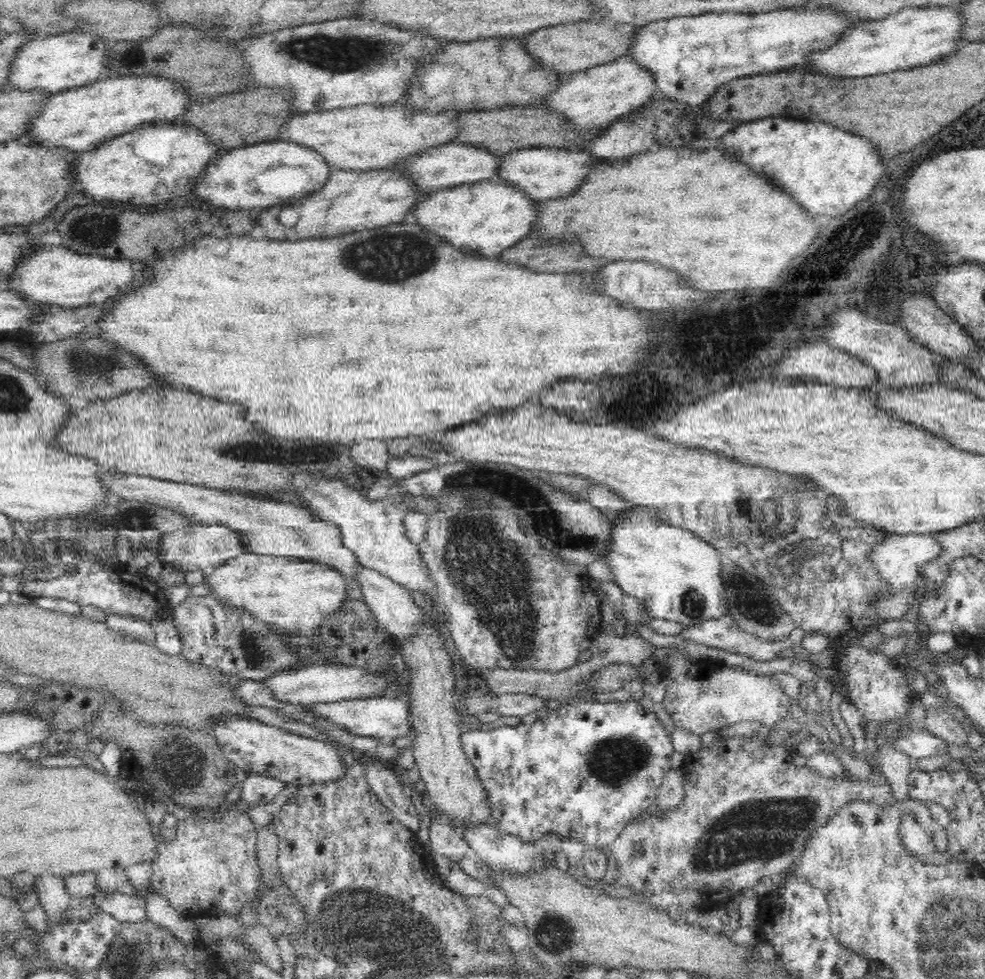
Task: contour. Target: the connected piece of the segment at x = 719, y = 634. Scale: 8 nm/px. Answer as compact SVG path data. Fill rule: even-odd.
M721 619L708 620L706 623L702 623L698 626L685 626L684 630L679 634L679 637L675 637L673 642L686 640L686 642L695 642L696 644L703 644L708 647L720 648L730 652L738 652L738 654L753 658L756 661L770 662L770 660L780 659L780 656L784 654L784 650L788 650L788 648L792 648L792 646L801 644L805 635L806 634L803 631L796 628L796 630L793 630L790 636L785 639L764 640L756 635L740 630L738 626L728 623L727 620Z

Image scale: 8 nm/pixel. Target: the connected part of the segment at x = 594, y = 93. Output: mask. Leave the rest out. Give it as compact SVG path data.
M630 54L584 72L570 73L567 78L568 82L562 83L560 92L548 96L541 106L550 107L564 115L582 132L590 127L600 127L616 121L660 96L655 72Z

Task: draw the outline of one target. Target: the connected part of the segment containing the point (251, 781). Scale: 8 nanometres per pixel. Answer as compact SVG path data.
M259 773L249 774L248 778L242 782L241 800L246 804L266 804L274 800L282 790L286 790L288 782L280 778L269 778L261 776Z

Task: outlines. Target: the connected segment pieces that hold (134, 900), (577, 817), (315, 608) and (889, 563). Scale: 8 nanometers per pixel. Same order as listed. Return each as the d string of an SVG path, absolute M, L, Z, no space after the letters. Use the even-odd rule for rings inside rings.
M96 892L93 896L101 911L110 913L120 922L142 922L148 918L147 894Z
M572 700L558 710L549 710L548 722L536 720L534 724L496 725L490 732L464 732L461 748L487 790L492 817L502 831L532 843L540 843L544 834L555 832L562 840L576 840L600 849L608 848L628 823L654 805L658 788L672 770L672 754L676 752L658 714L648 712L634 700Z
M246 553L242 556L236 556L235 559L227 560L226 563L207 571L205 582L208 582L210 588L212 588L212 595L216 595L218 599L224 601L230 607L244 607L248 609L252 614L256 615L256 619L266 621L266 623L272 623L280 630L286 630L286 632L292 632L292 636L314 636L314 634L322 634L322 626L325 624L325 619L330 615L334 615L336 612L342 610L344 603L350 598L348 597L348 577L340 569L332 567L332 565L320 563L317 561L306 561L294 556L274 556L262 553Z
M888 533L888 540L880 544L872 552L872 561L884 580L892 586L892 592L900 591L913 583L920 583L923 579L923 566L936 560L944 554L944 545L932 533L930 534L892 534Z

